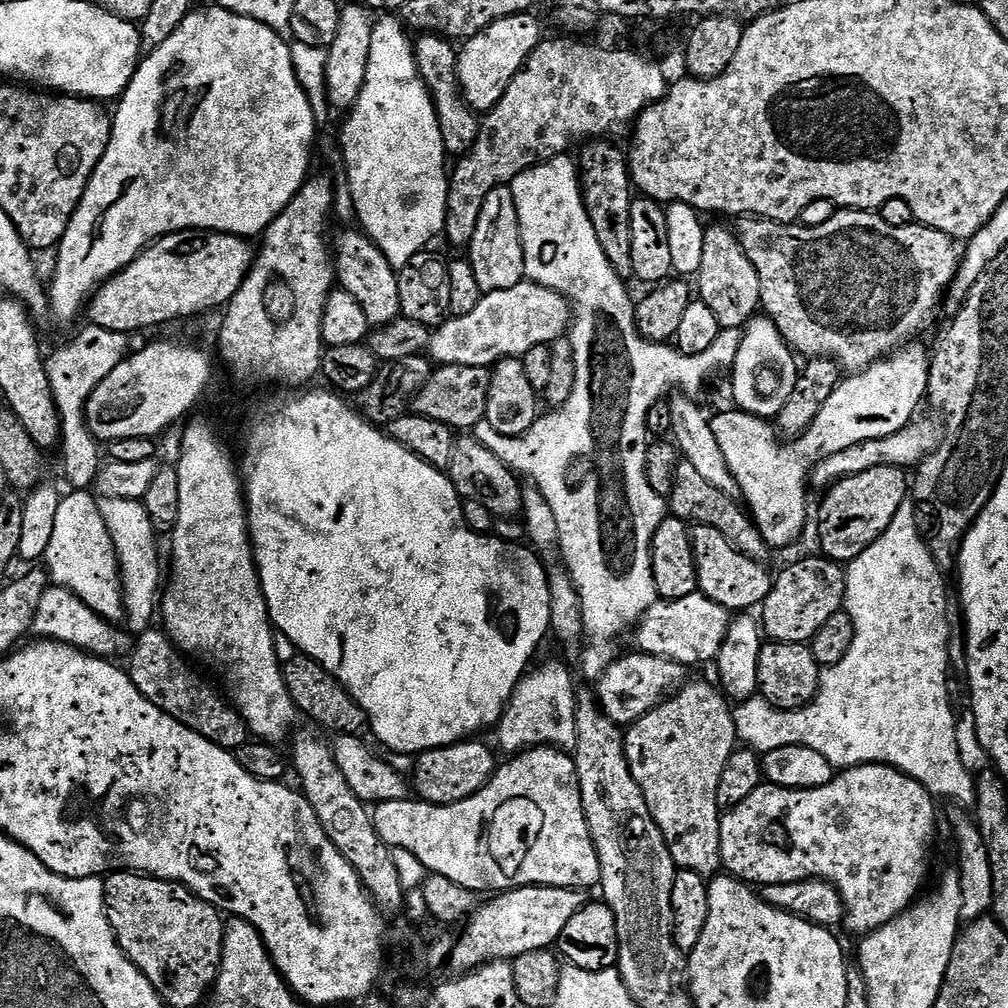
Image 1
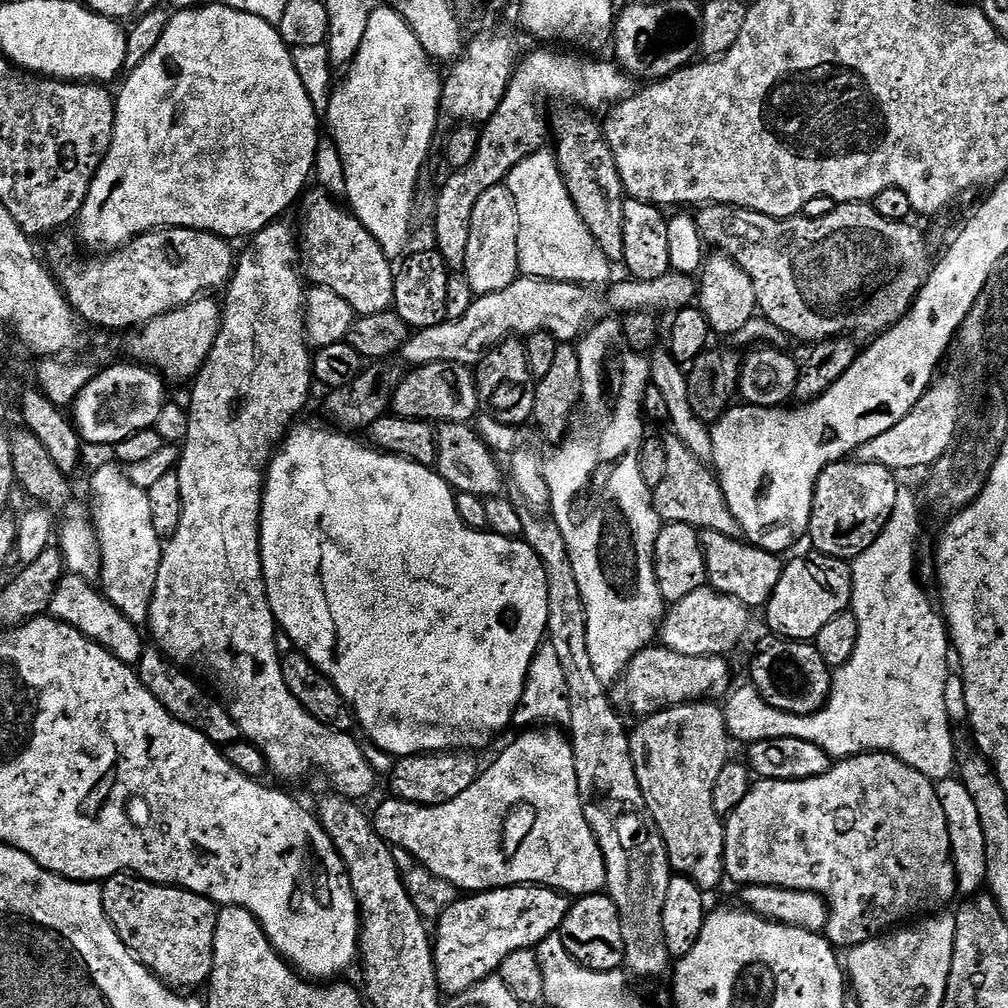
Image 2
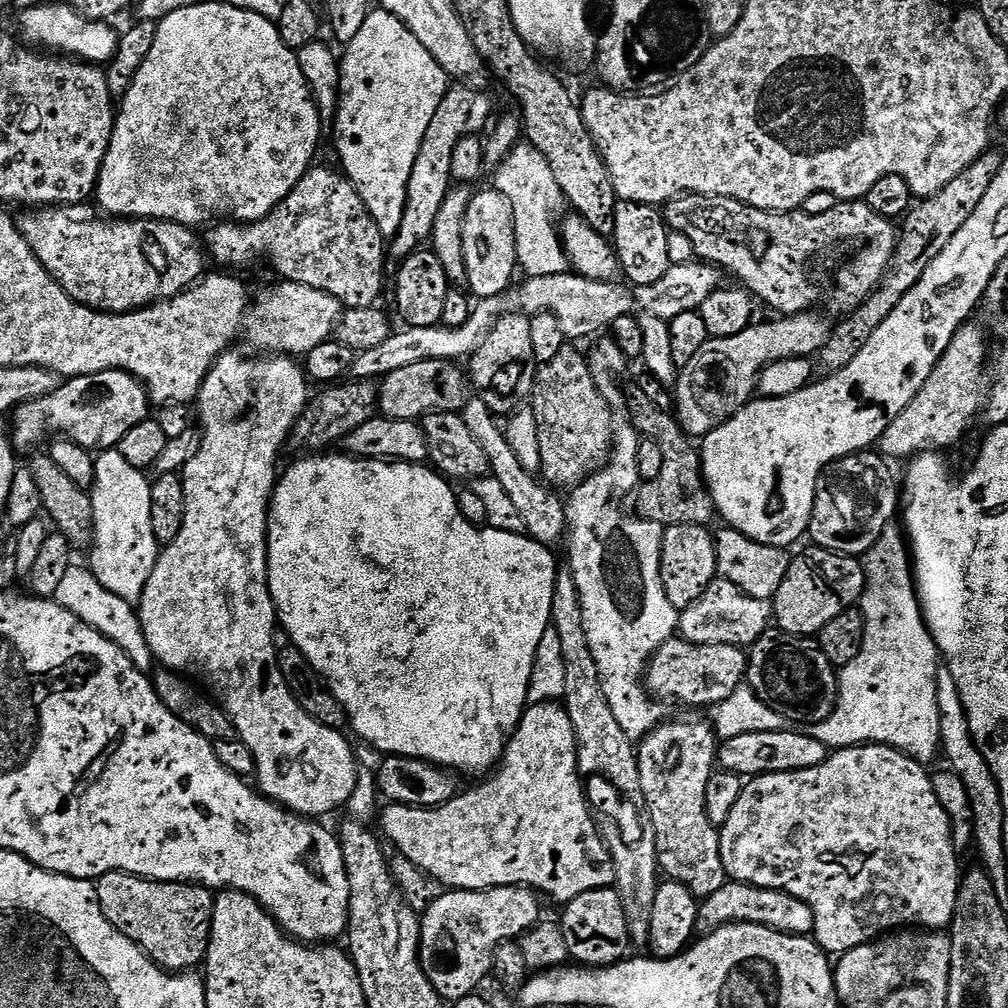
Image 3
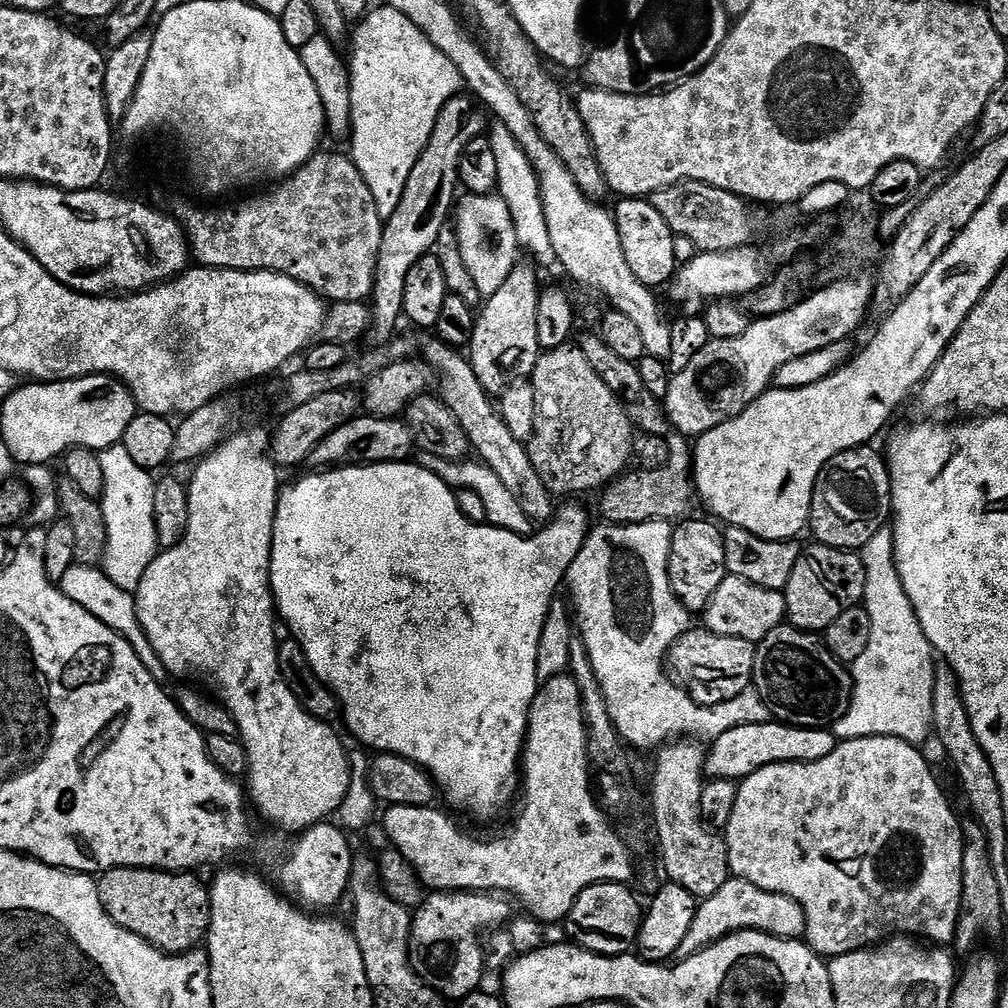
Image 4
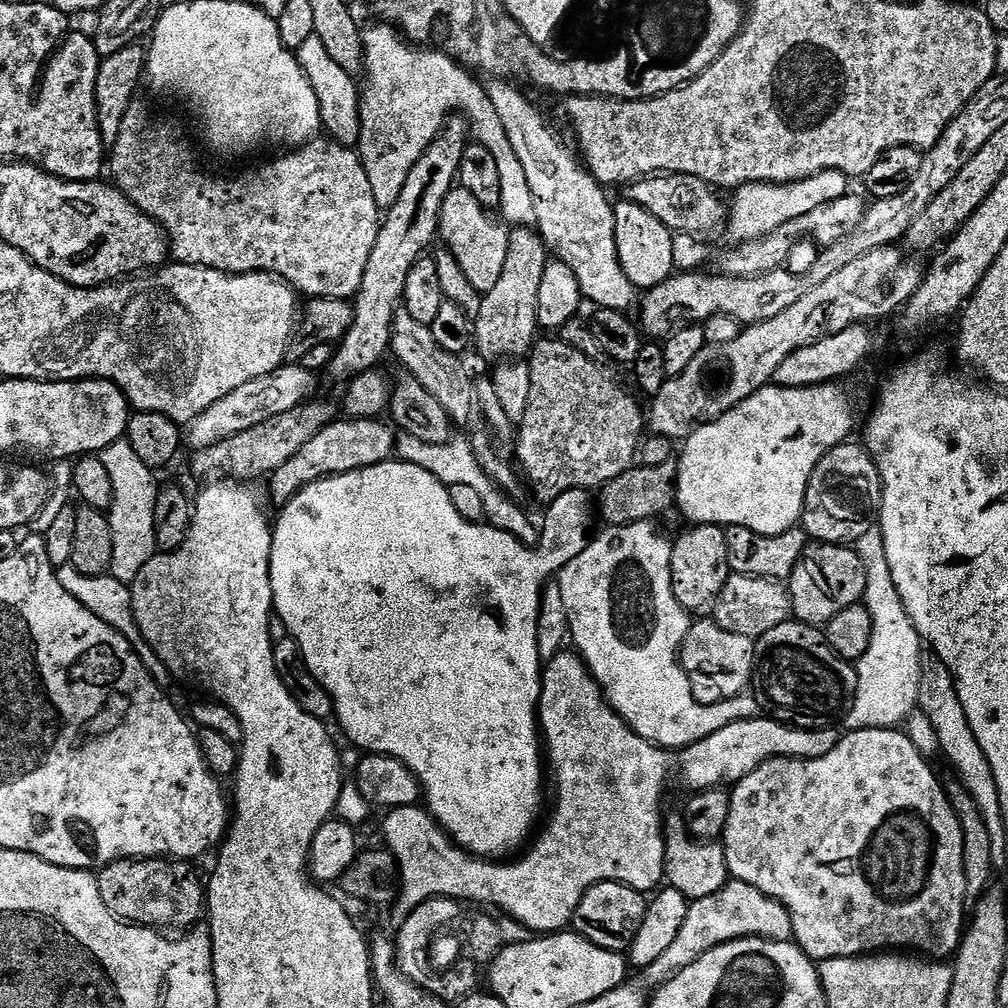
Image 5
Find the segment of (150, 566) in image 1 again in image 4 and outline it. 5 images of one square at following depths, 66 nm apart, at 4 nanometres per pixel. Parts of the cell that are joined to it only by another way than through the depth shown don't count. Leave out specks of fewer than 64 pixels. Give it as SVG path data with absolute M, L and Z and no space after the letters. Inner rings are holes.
M123 443L103 449L98 458L103 476L103 494L99 506L107 530L107 542L100 569L109 576L119 576L118 574L139 576L149 568L150 562L156 558L160 548L154 518L155 479L152 480L151 473L137 466L126 452Z

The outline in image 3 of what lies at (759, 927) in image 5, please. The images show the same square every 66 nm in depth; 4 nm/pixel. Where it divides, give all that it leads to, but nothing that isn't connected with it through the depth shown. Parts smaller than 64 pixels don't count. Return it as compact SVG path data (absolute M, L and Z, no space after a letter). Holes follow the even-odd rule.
M726 882L722 890L703 897L700 913L696 919L697 933L707 934L724 928L727 924L757 924L772 928L775 932L785 932L791 936L813 935L814 914L806 902L794 898L785 892L759 888L753 884Z

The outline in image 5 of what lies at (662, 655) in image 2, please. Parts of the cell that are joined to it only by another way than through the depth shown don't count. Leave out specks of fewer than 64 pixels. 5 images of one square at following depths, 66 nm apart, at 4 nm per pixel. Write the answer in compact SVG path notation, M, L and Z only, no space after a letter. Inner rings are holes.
M700 618L691 625L679 663L683 664L684 674L690 678L690 690L698 703L720 703L741 695L751 685L752 670L756 666L756 640L722 630L715 619Z

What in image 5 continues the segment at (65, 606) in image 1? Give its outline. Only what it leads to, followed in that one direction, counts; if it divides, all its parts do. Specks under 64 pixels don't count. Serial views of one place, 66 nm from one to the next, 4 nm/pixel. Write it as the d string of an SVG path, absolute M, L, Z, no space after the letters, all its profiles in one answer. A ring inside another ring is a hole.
M64 565L57 569L57 576L66 590L72 597L82 602L84 608L89 609L96 617L102 618L110 627L115 629L120 635L127 638L135 649L140 663L147 669L148 675L155 680L159 687L167 687L168 682L172 680L171 672L168 667L158 658L155 650L144 640L140 628L136 624L136 617L132 608L131 587L122 581L119 577L105 574L103 576L84 576L72 565Z

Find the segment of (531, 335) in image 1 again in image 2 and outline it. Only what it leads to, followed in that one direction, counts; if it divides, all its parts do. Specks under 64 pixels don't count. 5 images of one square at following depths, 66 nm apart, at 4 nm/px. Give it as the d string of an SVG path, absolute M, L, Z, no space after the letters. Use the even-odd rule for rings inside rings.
M669 270L662 278L624 278L621 284L614 284L607 289L607 304L596 293L599 291L583 284L539 280L536 276L521 275L513 284L506 286L506 290L476 296L470 310L466 310L460 320L447 319L438 326L413 331L402 349L403 363L419 366L434 362L458 362L476 366L497 344L515 336L526 338L531 332L548 332L561 342L576 342L593 322L599 321L607 313L604 312L607 308L612 314L642 311L655 313L656 308L679 310L689 307L698 296L697 281L691 275L673 270Z

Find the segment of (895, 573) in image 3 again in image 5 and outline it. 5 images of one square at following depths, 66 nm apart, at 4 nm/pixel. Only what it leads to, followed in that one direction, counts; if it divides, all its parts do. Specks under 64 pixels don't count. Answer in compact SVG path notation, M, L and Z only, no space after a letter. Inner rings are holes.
M879 527L872 528L866 534L862 534L862 538L856 541L854 545L857 552L859 552L861 558L864 560L864 568L868 571L868 585L864 591L863 603L870 610L872 615L872 638L870 640L870 646L866 650L866 654L862 654L862 658L855 661L854 667L856 670L856 677L858 678L858 690L856 691L856 697L854 698L854 706L848 712L848 718L846 721L847 727L849 729L855 730L857 728L896 728L912 711L917 711L918 705L921 703L922 695L922 660L920 664L920 644L922 648L922 637L919 632L917 632L914 622L906 614L906 606L902 602L902 598L898 594L898 590L894 586L894 578L890 574L890 566L886 562L886 550L884 549L884 536L880 533Z

